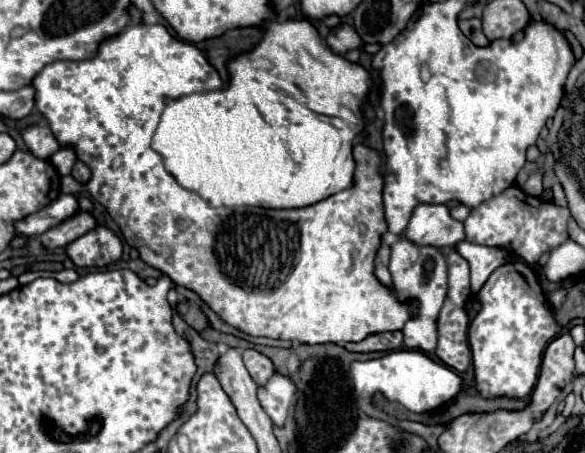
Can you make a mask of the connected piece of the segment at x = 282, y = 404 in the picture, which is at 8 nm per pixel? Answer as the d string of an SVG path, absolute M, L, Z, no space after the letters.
M279 373L269 377L269 381L265 385L257 387L257 397L261 401L261 407L273 419L275 425L285 423L287 411L293 403L293 395L295 395L293 381L285 375L279 375Z

